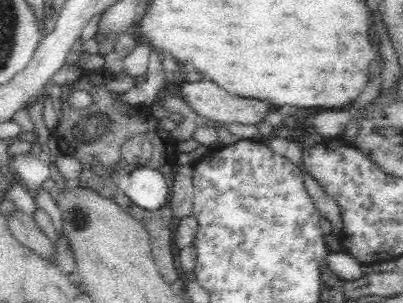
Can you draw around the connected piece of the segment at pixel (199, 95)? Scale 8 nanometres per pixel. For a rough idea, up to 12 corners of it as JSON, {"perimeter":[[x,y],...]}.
{"perimeter":[[205,78],[178,95],[216,124],[256,124],[266,101],[236,97]]}

